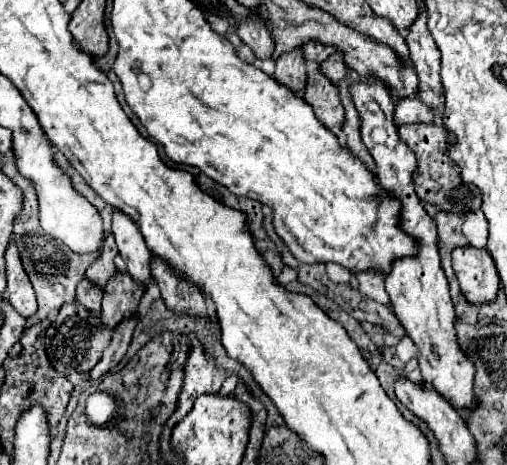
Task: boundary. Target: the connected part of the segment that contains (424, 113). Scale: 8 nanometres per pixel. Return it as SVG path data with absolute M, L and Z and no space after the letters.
M404 98L396 102L396 124L416 124L416 122L436 122L438 112L430 110L424 102L418 98Z

